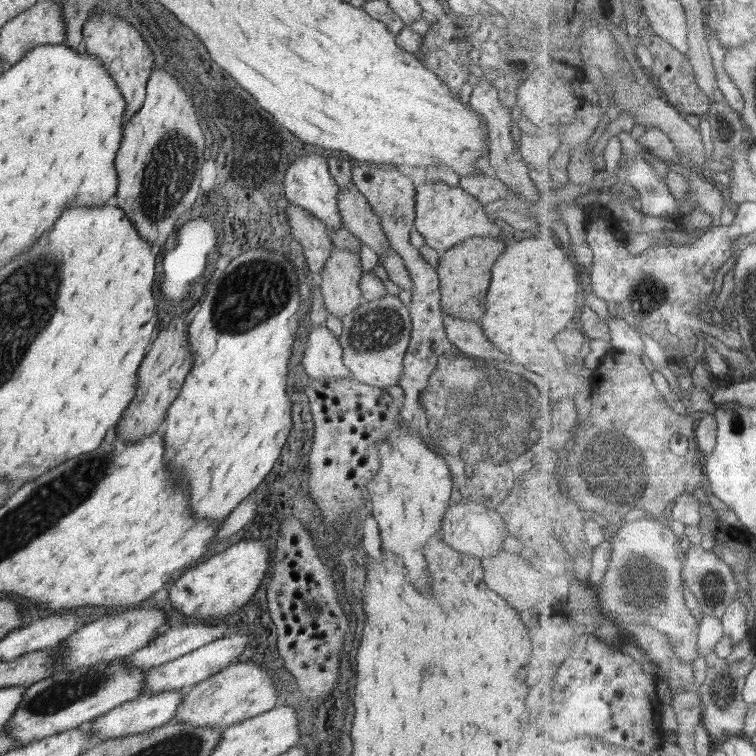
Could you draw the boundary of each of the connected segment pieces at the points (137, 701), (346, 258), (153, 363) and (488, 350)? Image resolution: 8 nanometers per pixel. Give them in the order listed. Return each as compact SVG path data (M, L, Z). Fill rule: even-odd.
M186 690L164 691L160 693L145 692L128 700L121 705L115 706L112 710L100 713L90 723L90 729L96 738L96 742L107 741L118 736L138 735L164 725L166 722L175 719L175 710L186 696Z
M334 247L321 272L321 293L328 313L342 320L364 302L359 287L362 269L356 252Z
M188 311L177 314L168 328L155 336L148 348L147 355L138 369L134 398L131 398L130 404L124 409L114 428L116 439L123 442L135 442L143 436L150 436L164 425L168 407L178 396L193 363L193 354L189 351L189 344L187 344L190 326L190 316L187 313Z
M444 313L444 331L450 342L468 356L478 358L504 358L508 360L504 354L500 354L490 342L486 342L486 336L480 332L481 326L476 322L466 319L453 317Z

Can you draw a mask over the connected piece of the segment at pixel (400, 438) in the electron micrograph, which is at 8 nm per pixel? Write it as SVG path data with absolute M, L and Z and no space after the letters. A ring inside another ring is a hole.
M403 419L402 425L378 441L377 447L381 465L366 490L378 523L381 546L387 553L402 558L400 563L408 568L414 586L424 592L428 590L428 570L423 548L430 537L441 530L441 522L452 494L451 472L444 458L426 446L425 440Z

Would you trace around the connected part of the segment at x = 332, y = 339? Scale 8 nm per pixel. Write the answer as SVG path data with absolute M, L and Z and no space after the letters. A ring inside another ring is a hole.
M316 326L310 330L301 363L310 379L342 376L352 378L351 372L343 363L339 339L327 326Z

